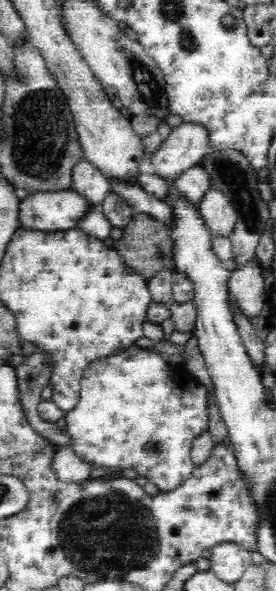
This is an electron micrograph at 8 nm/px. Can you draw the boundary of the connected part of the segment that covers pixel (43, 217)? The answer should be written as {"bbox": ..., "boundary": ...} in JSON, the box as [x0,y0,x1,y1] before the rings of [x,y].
{"bbox":[19,187,91,232],"boundary":[[[72,187],[36,192],[21,201],[19,222],[45,232],[66,231],[79,225],[91,208],[91,201]]]}

